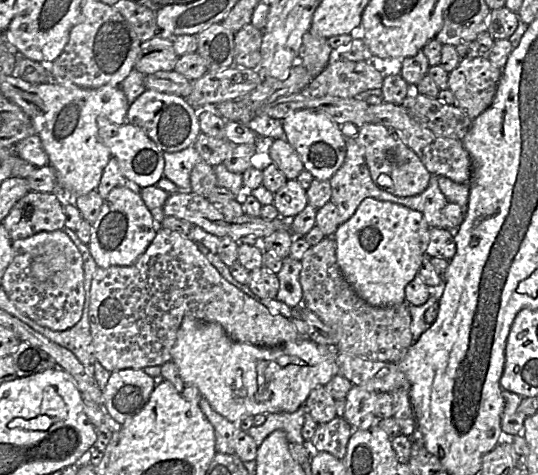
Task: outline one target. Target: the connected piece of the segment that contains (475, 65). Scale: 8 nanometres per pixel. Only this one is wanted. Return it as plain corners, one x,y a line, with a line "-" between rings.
487,56
461,59
448,78
455,105
474,120
491,105
501,74
502,69
493,65

